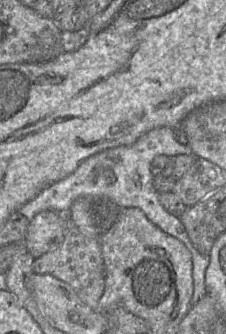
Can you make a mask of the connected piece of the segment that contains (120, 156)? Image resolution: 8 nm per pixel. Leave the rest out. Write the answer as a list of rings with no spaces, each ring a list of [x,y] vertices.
[[[169,127],[154,128],[133,144],[118,146],[98,152],[83,160],[76,170],[66,178],[43,189],[39,194],[25,203],[19,213],[30,222],[41,211],[54,210],[67,213],[72,203],[80,197],[88,197],[95,201],[96,222],[101,235],[107,232],[119,216],[119,208],[136,207],[142,210],[155,225],[165,233],[180,240],[190,251],[193,262],[194,292],[191,307],[207,294],[205,274],[209,265],[209,255],[201,254],[190,241],[180,218],[170,214],[160,203],[159,193],[154,189],[154,175],[150,165],[158,155],[174,158],[178,155],[192,154],[189,145],[180,144],[175,137],[174,129]]]

